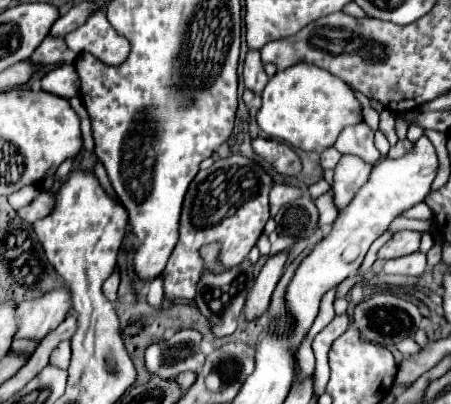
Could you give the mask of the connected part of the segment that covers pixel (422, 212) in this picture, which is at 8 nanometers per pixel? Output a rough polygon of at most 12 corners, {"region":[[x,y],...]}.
{"region":[[424,202],[404,210],[406,218],[430,218],[430,210]]}

